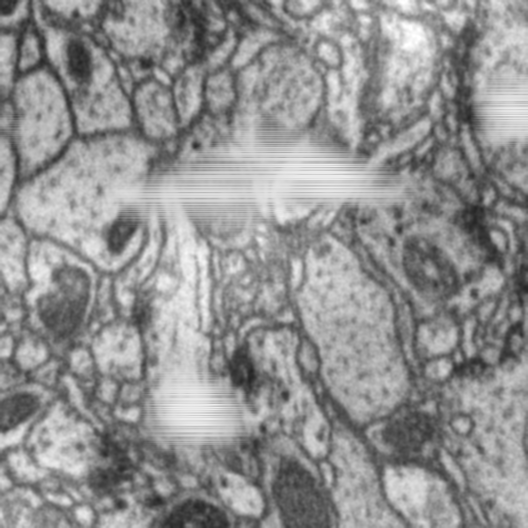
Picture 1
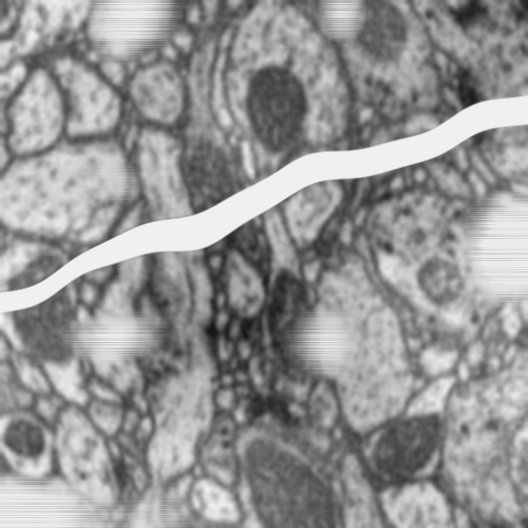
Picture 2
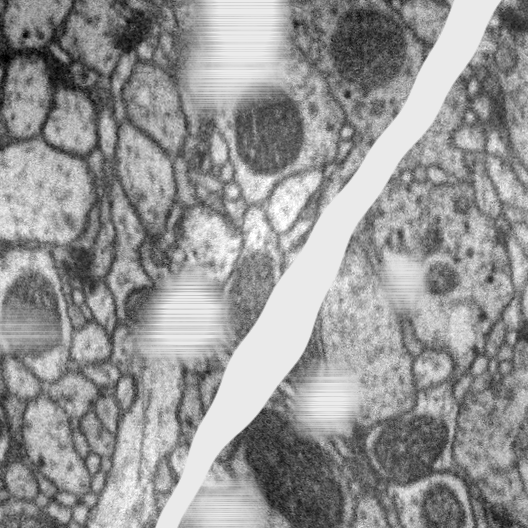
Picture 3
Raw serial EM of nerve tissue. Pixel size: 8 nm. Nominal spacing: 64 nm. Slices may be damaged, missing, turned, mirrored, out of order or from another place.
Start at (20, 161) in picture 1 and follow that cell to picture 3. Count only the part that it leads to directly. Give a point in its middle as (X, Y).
(28, 89)

